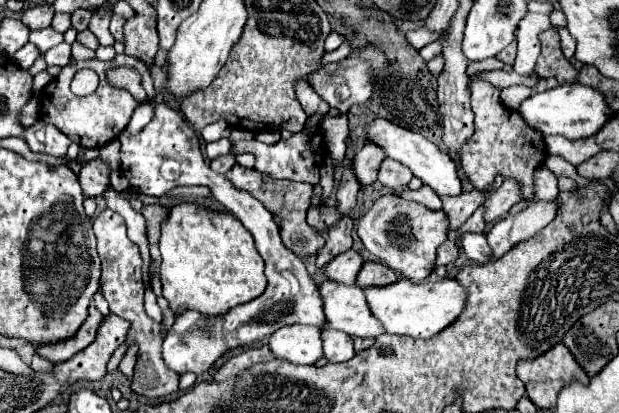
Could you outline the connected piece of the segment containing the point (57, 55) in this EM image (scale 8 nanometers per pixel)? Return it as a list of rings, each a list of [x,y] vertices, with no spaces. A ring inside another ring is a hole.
[[[67,42],[53,46],[51,50],[45,52],[45,60],[49,66],[67,66],[71,62],[71,46]]]

